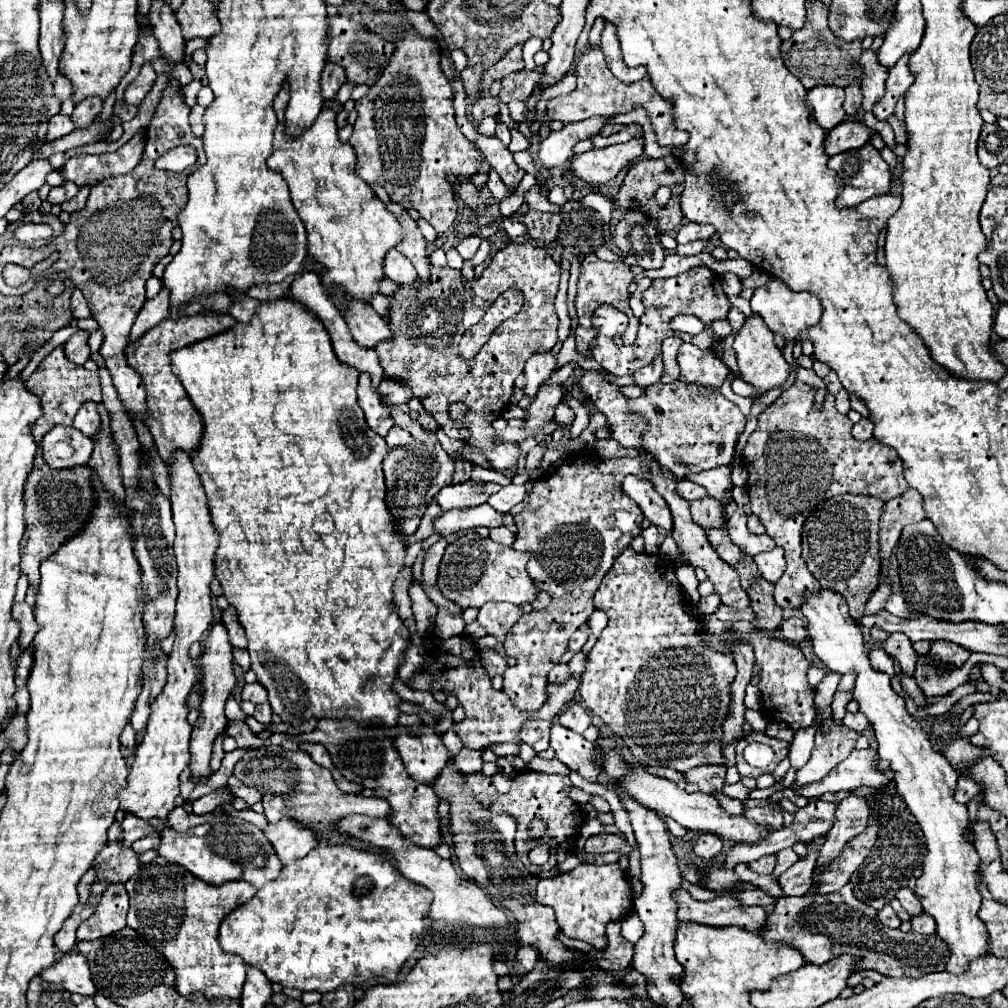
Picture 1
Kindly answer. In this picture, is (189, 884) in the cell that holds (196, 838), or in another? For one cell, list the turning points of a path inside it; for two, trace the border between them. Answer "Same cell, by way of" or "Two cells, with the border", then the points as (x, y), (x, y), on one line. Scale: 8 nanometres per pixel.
Two cells, with the border (158, 856), (163, 856), (167, 861), (181, 865), (181, 867), (184, 867), (195, 877), (209, 885), (218, 887), (233, 881), (246, 881), (256, 890)

